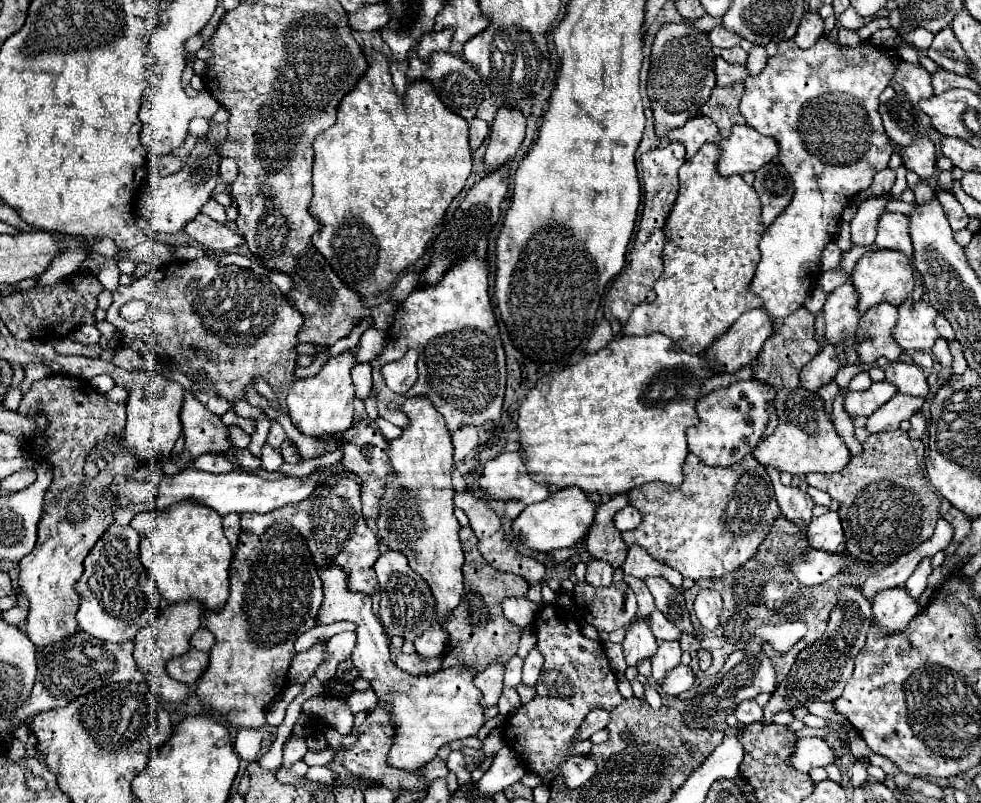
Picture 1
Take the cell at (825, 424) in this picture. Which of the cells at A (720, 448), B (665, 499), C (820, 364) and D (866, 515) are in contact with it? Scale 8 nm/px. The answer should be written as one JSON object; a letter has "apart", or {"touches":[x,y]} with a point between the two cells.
{"A":{"touches":[755,447]},"B":{"touches":[757,461]},"C":{"touches":[807,389]},"D":{"touches":[830,473]}}

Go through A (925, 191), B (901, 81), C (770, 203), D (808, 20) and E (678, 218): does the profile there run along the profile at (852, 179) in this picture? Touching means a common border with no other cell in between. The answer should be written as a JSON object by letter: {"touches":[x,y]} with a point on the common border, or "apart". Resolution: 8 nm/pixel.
{"A":"apart","B":{"touches":[879,105]},"C":{"touches":[792,187]},"D":{"touches":[807,47]},"E":{"touches":[756,268]}}

